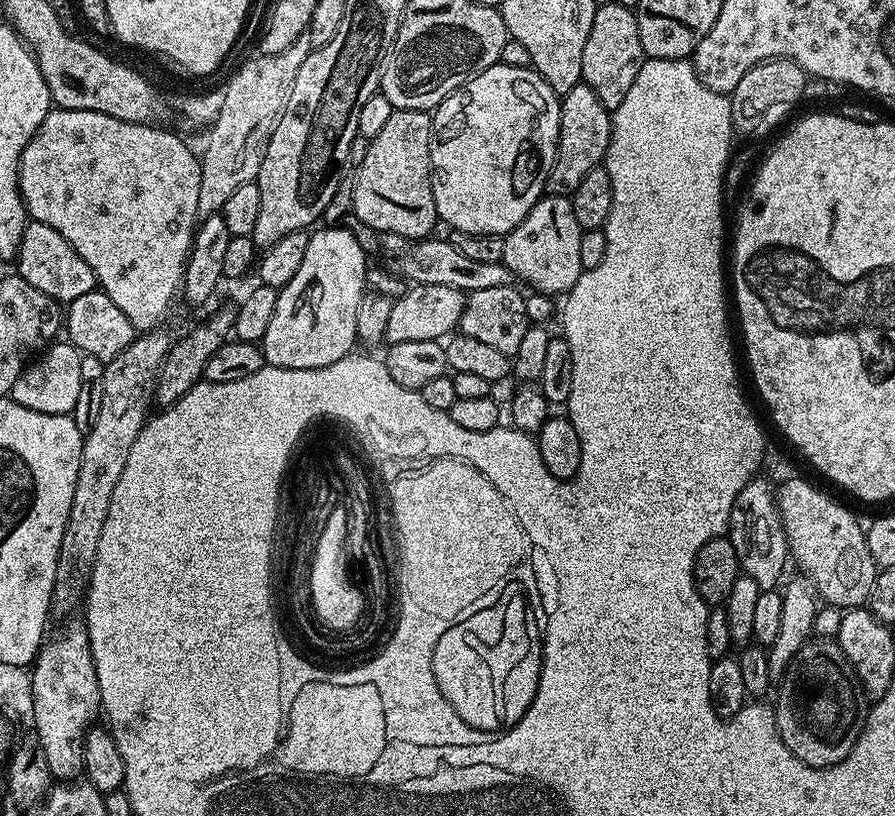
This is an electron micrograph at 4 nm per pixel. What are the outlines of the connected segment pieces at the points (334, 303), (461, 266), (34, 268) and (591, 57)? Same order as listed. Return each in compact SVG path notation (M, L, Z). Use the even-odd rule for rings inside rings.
M344 226L320 227L308 237L306 254L302 258L302 266L298 266L298 274L294 274L294 278L290 278L290 282L278 291L278 306L274 306L274 318L262 341L264 362L269 369L310 370L330 366L349 355L355 349L352 347L357 347L358 302L362 302L366 291L370 260L359 246L353 229L342 228Z
M424 238L405 247L402 254L395 257L395 275L412 284L454 286L454 290L465 294L474 290L490 290L493 286L506 286L513 283L512 271L503 262L477 262L466 254L462 254L462 250L454 250L454 246L447 238L432 239Z
M32 220L25 226L20 248L14 257L15 264L15 271L26 278L26 282L30 282L34 290L42 290L42 294L64 306L97 287L96 276L90 266L86 266L86 262L78 258L78 250L74 250L74 246L70 246L70 242L66 242L66 238L58 234L58 230L37 220Z
M601 3L594 14L594 22L590 25L590 35L586 38L586 46L582 49L581 81L598 94L602 106L610 110L622 106L630 86L638 78L638 70L642 70L646 57L642 50L642 38L638 38L638 22L636 13L624 4Z

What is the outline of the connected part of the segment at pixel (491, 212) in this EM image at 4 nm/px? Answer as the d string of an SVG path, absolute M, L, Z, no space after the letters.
M498 63L482 70L476 76L471 76L458 90L454 90L432 112L432 145L430 146L430 158L432 159L432 193L434 194L434 206L436 215L441 221L449 225L449 229L470 234L490 234L491 236L504 236L530 210L536 205L540 197L545 195L548 186L548 175L556 161L556 143L560 133L560 102L561 97L549 86L540 73L532 68L519 68L518 66L506 66Z

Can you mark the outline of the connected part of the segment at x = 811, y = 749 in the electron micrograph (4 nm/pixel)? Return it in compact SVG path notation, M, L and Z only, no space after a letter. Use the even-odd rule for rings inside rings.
M813 638L804 644L779 684L780 693L774 699L776 725L790 754L815 768L842 762L854 750L868 721L870 697L835 639Z

